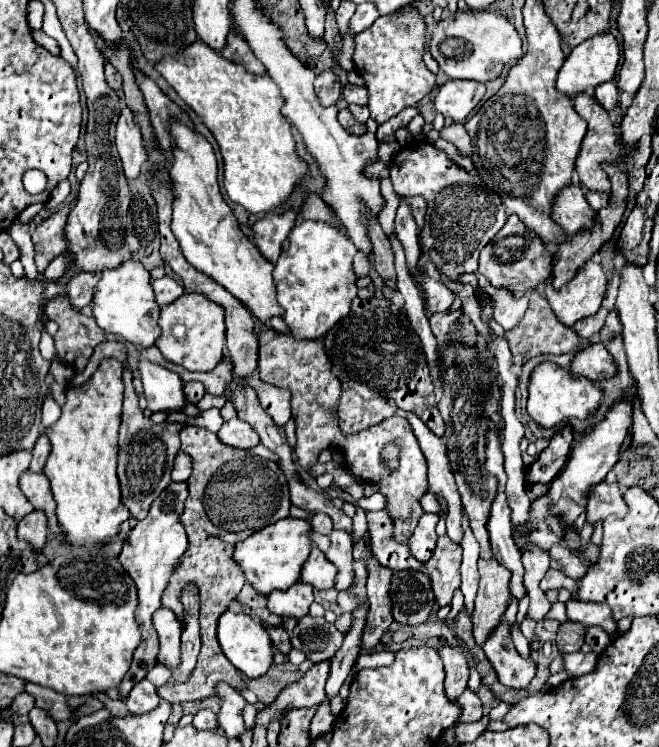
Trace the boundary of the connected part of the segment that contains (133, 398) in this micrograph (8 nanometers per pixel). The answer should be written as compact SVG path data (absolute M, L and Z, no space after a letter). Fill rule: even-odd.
M125 370L125 388L127 388L127 404L123 408L121 416L121 428L119 428L119 462L117 462L117 476L121 484L121 502L127 506L131 518L143 520L149 512L151 502L159 496L161 490L165 490L167 482L171 482L171 468L173 458L179 452L179 428L183 424L153 424L149 418L143 416L143 410L139 408L139 400L135 394L135 388L131 384L133 374ZM163 434L165 440L155 440Z

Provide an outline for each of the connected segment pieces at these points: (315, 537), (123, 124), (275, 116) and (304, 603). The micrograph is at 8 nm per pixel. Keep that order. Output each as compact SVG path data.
M333 530L331 534L311 533L313 544L339 568L339 580L335 584L337 590L345 590L353 582L353 544L351 534L345 530Z
M125 106L115 124L115 146L123 162L123 170L127 178L137 178L147 164L147 150L143 144L143 136L139 126L135 126L133 112Z
M203 42L191 44L185 52L169 56L167 60L155 64L155 68L175 88L175 92L199 114L203 124L213 132L215 140L219 142L225 164L223 186L227 190L229 200L241 204L249 214L269 212L283 204L291 196L293 188L309 176L309 164L297 154L291 124L281 114L281 106L285 100L269 76L249 74L243 66L231 64L221 54L215 54L211 48L207 48Z
M297 582L287 590L275 590L269 594L269 608L279 616L301 618L309 612L313 602L313 586Z

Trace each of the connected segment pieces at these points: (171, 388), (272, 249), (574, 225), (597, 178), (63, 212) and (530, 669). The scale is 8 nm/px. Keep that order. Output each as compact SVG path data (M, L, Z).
M141 360L139 378L143 382L147 408L151 412L171 414L171 412L181 412L187 406L187 396L183 390L185 384L175 372L169 372L159 364Z
M287 212L287 214L269 214L255 222L253 226L255 246L269 262L273 264L277 262L279 252L281 252L281 242L291 232L295 218L297 218L295 212Z
M571 184L559 192L555 198L555 208L553 208L555 222L561 224L561 228L567 232L567 236L575 236L579 232L589 232L595 226L597 214L593 208L587 204L581 186Z
M583 92L583 96L575 96L573 104L575 104L575 112L587 122L587 136L583 140L583 152L579 154L575 170L577 170L579 178L581 178L583 188L587 188L591 192L603 192L603 194L609 196L611 194L611 186L609 186L607 172L603 170L603 162L617 164L619 158L621 158L621 154L623 154L619 138L617 138L617 132L615 132L615 126L609 120L607 110L593 98L591 92Z
M75 200L69 202L67 206L61 206L43 224L39 224L37 230L33 232L35 264L37 264L39 272L43 272L55 256L59 256L67 250L67 240L65 240L63 232L65 232L69 212L73 210L73 204L75 204Z
M503 622L491 640L483 646L487 660L491 662L497 680L509 688L527 688L535 676L535 666L531 660L523 660L511 642L511 632L507 622Z

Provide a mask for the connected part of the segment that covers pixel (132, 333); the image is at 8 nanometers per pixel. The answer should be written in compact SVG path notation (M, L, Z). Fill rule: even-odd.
M129 260L115 270L101 272L101 280L97 282L93 296L93 316L99 328L103 328L105 332L113 332L125 342L149 348L161 336L161 328L157 324L159 310L161 308L155 302L149 272L143 268L141 262Z

